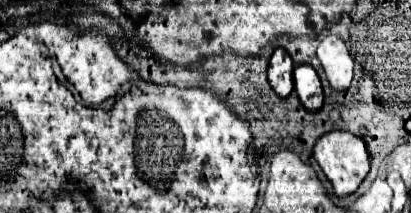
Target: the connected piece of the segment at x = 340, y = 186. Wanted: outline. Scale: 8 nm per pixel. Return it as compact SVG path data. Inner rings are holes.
M331 130L331 132L323 134L315 144L313 156L319 162L325 176L331 180L337 196L353 194L359 188L359 184L363 182L363 178L367 176L369 166L371 166L367 144L359 136L355 136L351 132L345 132L345 130Z

